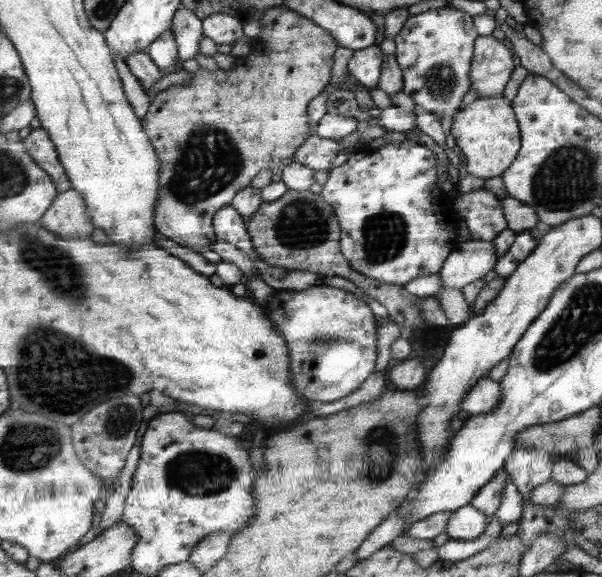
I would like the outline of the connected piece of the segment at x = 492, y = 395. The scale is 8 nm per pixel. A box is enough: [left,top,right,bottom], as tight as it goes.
[460,377,502,416]

